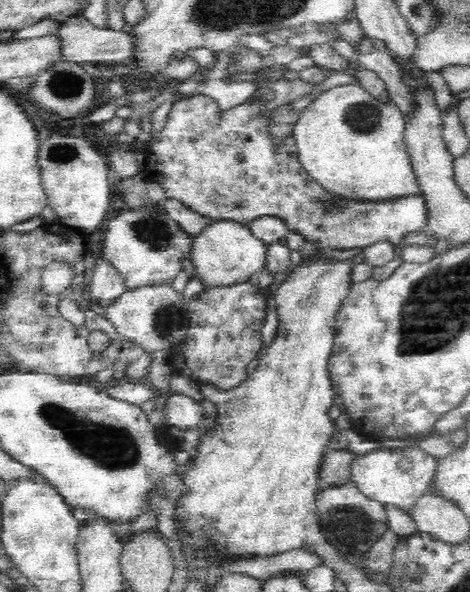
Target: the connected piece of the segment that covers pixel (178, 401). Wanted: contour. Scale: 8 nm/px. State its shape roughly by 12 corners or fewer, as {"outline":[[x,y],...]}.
{"outline":[[178,392],[166,399],[168,424],[199,428],[203,402]]}

